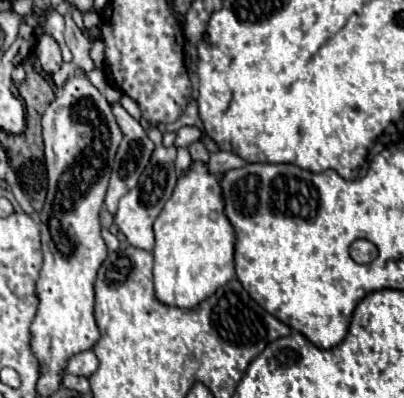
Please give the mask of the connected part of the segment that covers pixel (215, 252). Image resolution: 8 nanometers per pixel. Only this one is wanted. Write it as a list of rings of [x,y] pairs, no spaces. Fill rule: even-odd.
[[[192,162],[188,172],[178,178],[174,194],[154,222],[154,234],[154,288],[160,302],[192,308],[234,278],[236,234],[224,216],[220,176],[212,174],[208,164]]]

